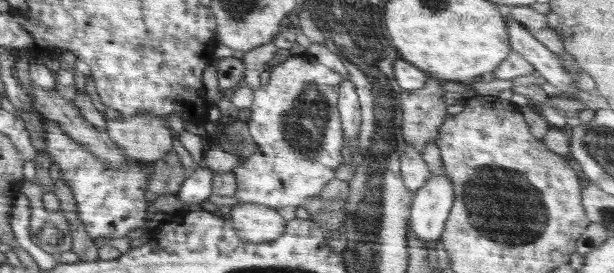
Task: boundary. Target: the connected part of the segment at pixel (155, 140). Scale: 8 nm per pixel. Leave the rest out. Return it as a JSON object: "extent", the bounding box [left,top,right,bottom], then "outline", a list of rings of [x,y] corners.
{"extent":[106,115,174,162],"outline":[[[138,115],[126,119],[107,120],[106,134],[112,140],[112,143],[120,148],[120,154],[127,159],[138,160],[141,162],[154,162],[167,152],[173,150],[172,140],[174,133],[170,133],[168,121],[152,115]]]}

